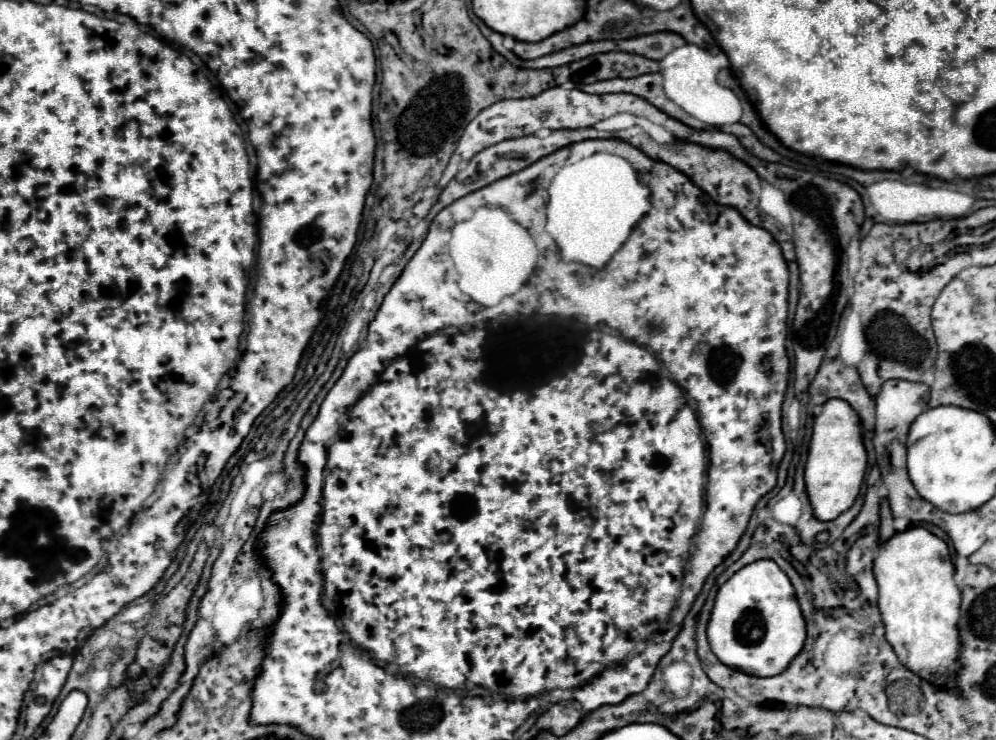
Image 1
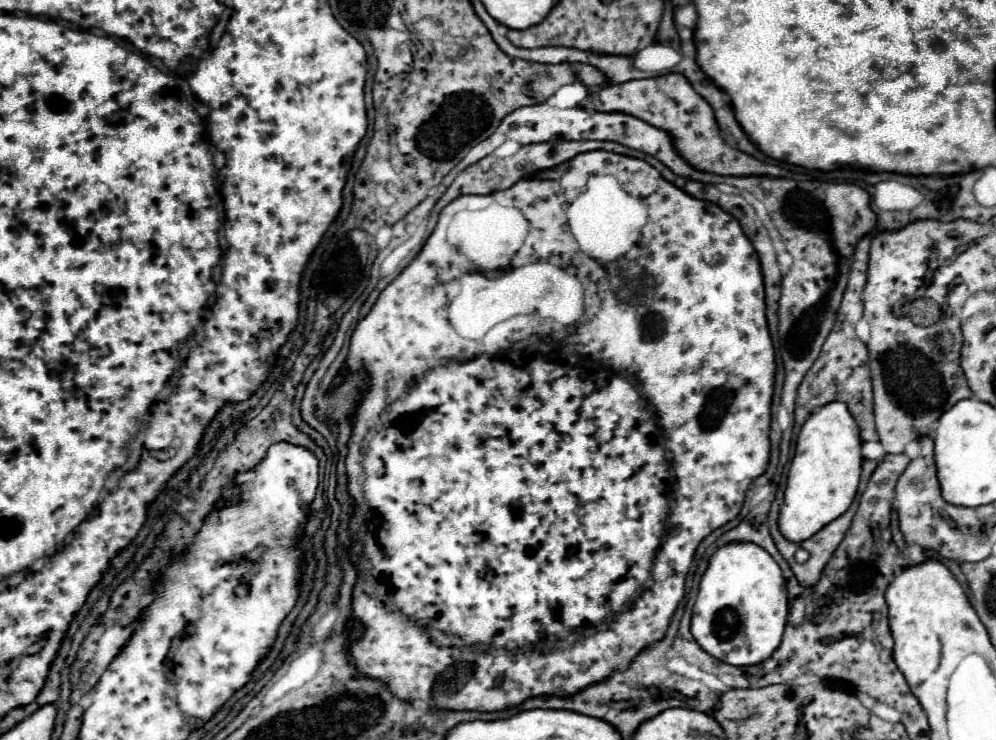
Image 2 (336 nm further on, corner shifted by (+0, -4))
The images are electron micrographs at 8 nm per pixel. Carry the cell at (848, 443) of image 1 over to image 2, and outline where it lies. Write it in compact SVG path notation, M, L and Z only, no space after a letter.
M827 403L825 407L813 411L801 427L795 457L787 475L785 503L781 505L779 515L781 533L793 543L803 543L827 523L843 515L857 493L861 463L863 455L859 427L853 423L845 403Z

